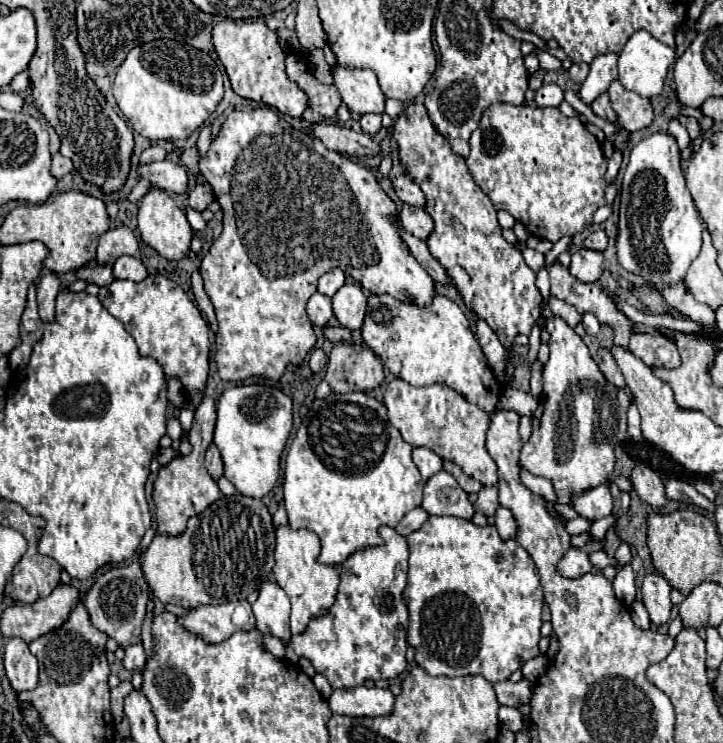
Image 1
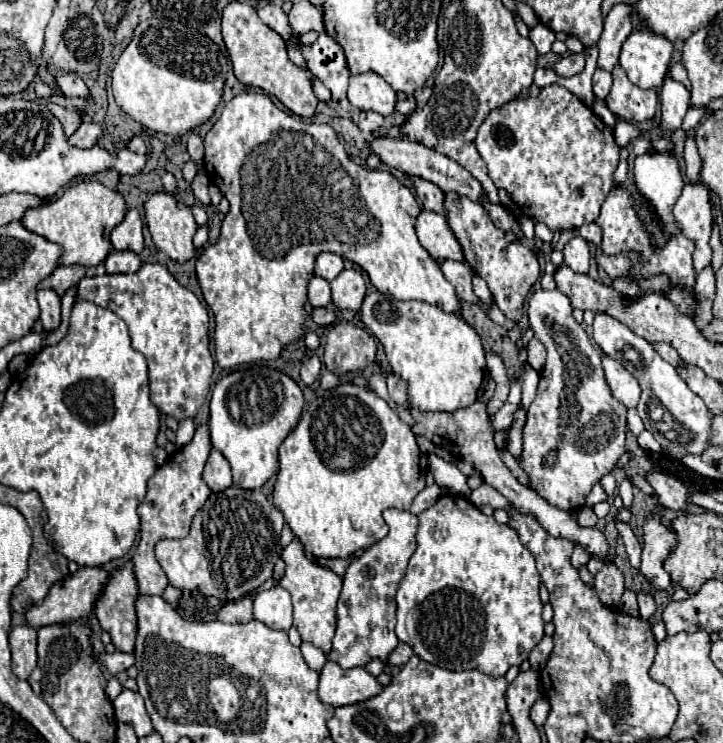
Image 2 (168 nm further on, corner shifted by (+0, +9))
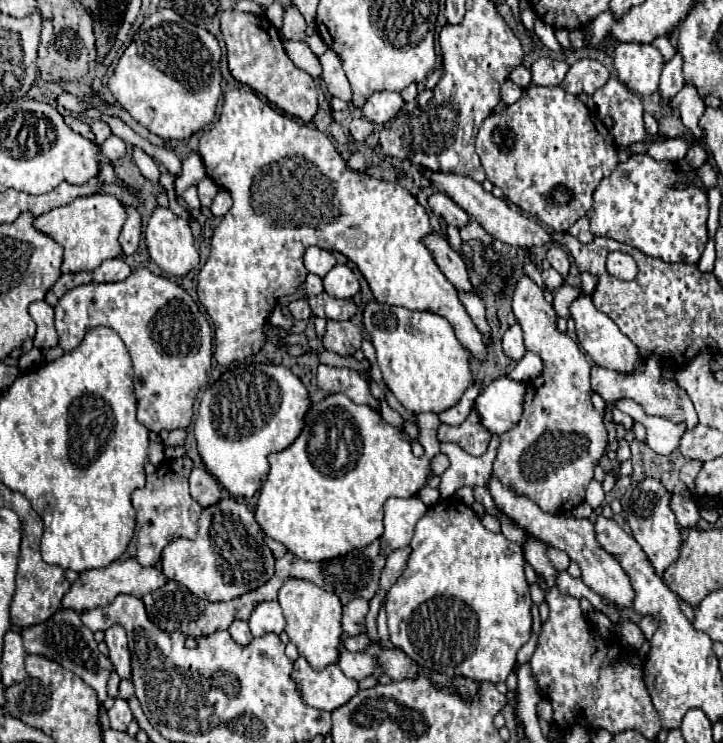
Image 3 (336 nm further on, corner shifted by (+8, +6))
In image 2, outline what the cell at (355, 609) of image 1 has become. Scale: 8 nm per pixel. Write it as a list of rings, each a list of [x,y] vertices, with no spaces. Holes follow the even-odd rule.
[[[389,508],[383,512],[383,518],[389,526],[389,534],[355,556],[343,574],[343,590],[337,602],[337,630],[331,652],[327,654],[327,660],[337,662],[343,670],[363,668],[375,658],[387,662],[399,644],[395,636],[395,592],[415,552],[417,516]]]

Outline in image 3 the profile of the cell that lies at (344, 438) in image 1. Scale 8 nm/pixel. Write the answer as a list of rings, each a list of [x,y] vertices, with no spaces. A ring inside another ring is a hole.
[[[343,393],[329,395],[327,399],[315,403],[307,417],[305,427],[297,441],[281,453],[269,455],[271,471],[259,501],[255,507],[255,519],[263,533],[279,543],[283,543],[291,553],[303,561],[325,561],[333,557],[347,555],[353,549],[363,549],[383,535],[383,503],[389,497],[411,497],[431,477],[431,459],[440,452],[437,429],[441,424],[436,413],[416,415],[419,442],[424,448],[422,457],[411,453],[411,445],[401,431],[391,427],[383,417],[369,405],[357,405]]]

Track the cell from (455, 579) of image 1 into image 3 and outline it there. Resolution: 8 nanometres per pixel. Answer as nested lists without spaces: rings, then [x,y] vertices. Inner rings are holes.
[[[451,497],[447,501],[437,501],[435,505],[429,507],[429,511],[417,521],[415,535],[411,539],[411,547],[413,547],[413,553],[409,557],[409,565],[401,573],[401,577],[395,581],[395,585],[389,589],[387,601],[385,601],[385,605],[387,605],[387,627],[389,627],[389,639],[391,639],[391,643],[395,647],[403,649],[421,667],[447,673],[449,677],[471,677],[475,681],[491,681],[491,683],[505,681],[507,675],[515,667],[515,655],[517,655],[517,651],[531,637],[531,597],[529,597],[529,583],[527,583],[525,573],[523,573],[523,549],[517,543],[507,541],[501,533],[487,531],[481,525],[481,521],[475,515],[475,511],[471,507],[467,507],[457,497]]]

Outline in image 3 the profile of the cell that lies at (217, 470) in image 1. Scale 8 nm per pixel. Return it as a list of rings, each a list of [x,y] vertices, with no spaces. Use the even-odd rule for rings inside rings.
[[[203,467],[191,471],[189,489],[191,489],[191,497],[201,507],[211,507],[211,505],[219,503],[219,499],[221,499],[221,487],[219,487],[217,479],[211,473],[207,473],[207,469],[203,469]]]

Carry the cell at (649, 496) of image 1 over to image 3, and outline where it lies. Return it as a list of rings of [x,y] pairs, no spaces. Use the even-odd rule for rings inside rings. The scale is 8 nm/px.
[[[673,495],[673,497],[671,497],[671,509],[675,511],[677,523],[679,523],[683,529],[693,529],[693,527],[697,527],[697,523],[701,521],[699,509],[697,509],[695,501],[691,501],[691,499],[685,499],[685,497],[681,497],[681,495]]]

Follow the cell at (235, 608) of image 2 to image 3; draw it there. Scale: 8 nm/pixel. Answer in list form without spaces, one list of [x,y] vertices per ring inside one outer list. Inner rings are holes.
[[[233,621],[233,625],[229,627],[231,637],[239,643],[239,645],[249,645],[253,641],[253,635],[249,631],[249,625],[245,621]]]

